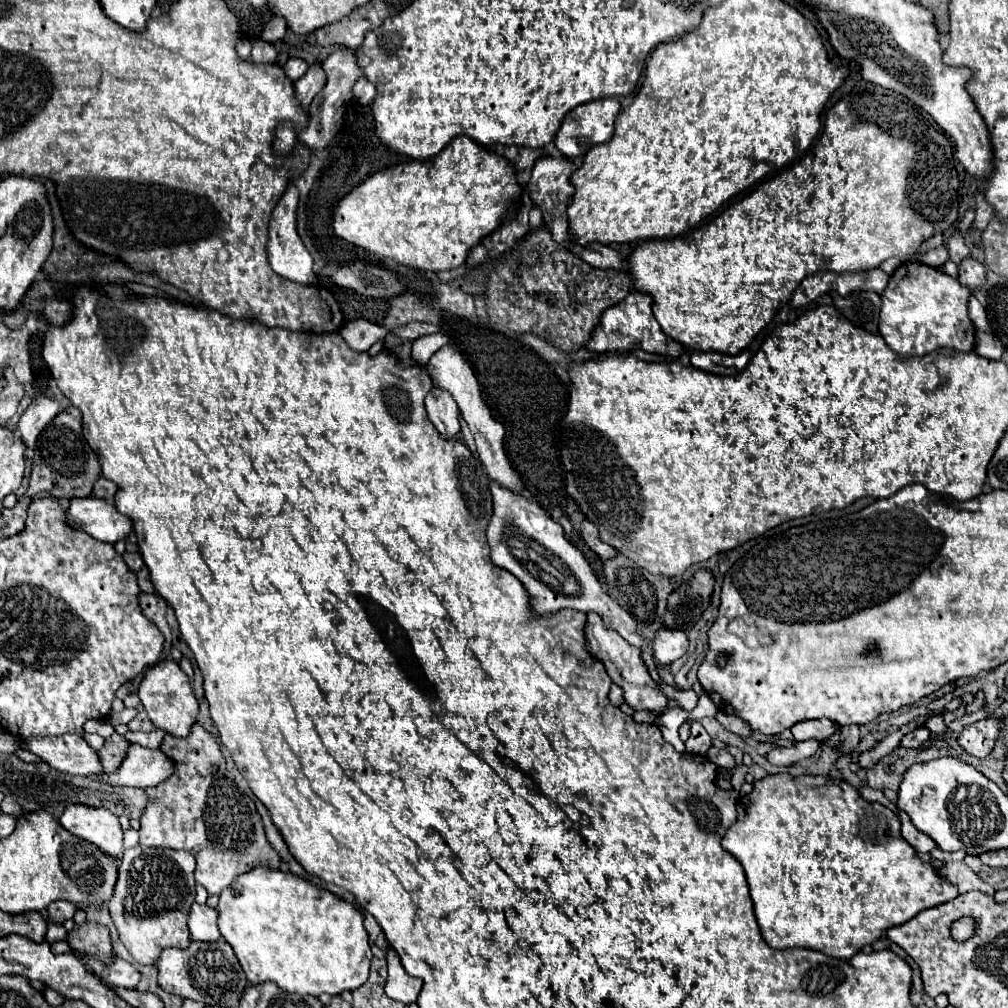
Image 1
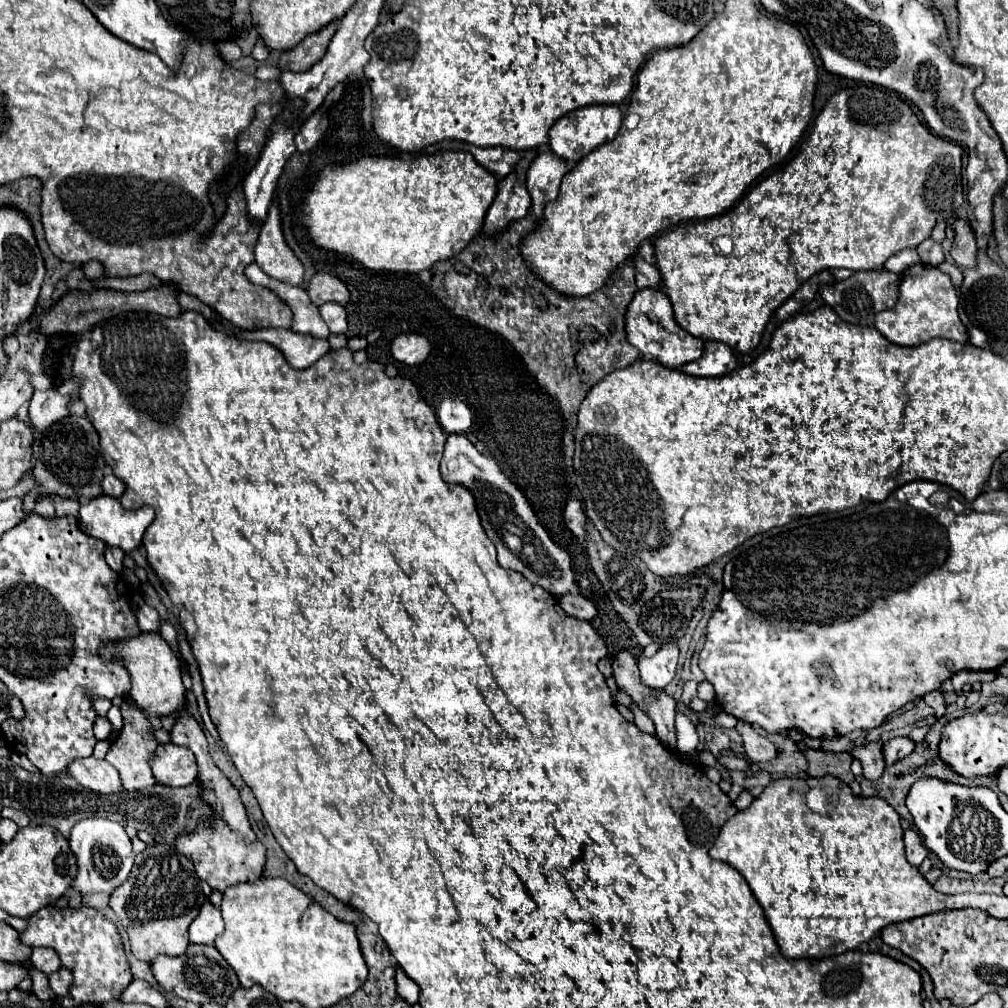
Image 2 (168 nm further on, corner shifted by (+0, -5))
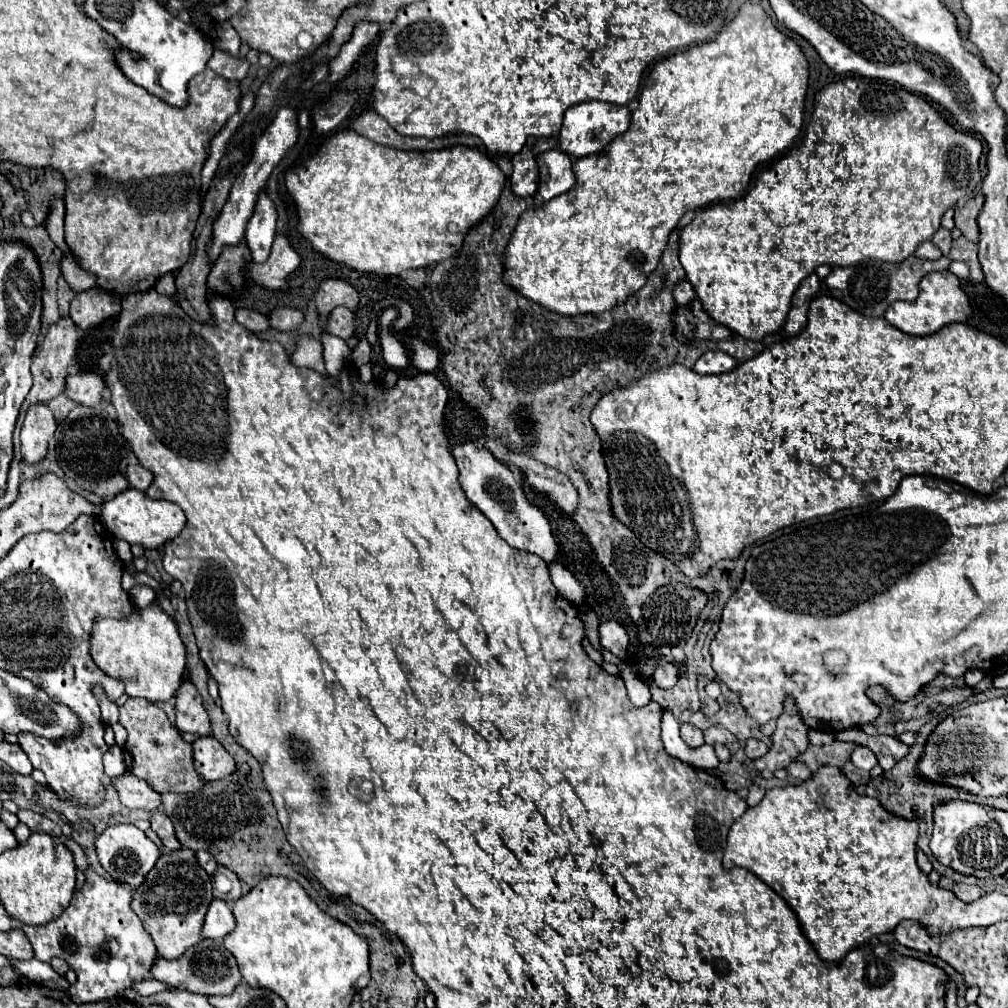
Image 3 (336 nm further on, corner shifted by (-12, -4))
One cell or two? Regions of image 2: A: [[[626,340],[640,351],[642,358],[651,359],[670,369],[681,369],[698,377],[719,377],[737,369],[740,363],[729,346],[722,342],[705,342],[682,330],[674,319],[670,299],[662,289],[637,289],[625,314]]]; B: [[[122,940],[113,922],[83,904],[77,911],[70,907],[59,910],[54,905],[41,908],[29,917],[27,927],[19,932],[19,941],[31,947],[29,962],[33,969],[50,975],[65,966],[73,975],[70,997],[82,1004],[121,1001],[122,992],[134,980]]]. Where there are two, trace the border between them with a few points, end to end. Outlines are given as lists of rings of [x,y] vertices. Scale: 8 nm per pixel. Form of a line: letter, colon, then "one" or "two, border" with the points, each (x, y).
A: two, border (705, 342), (702, 347), (702, 353), (696, 359), (687, 362), (681, 369)
B: two, border (31, 947), (45, 946), (52, 948), (58, 954), (62, 965)

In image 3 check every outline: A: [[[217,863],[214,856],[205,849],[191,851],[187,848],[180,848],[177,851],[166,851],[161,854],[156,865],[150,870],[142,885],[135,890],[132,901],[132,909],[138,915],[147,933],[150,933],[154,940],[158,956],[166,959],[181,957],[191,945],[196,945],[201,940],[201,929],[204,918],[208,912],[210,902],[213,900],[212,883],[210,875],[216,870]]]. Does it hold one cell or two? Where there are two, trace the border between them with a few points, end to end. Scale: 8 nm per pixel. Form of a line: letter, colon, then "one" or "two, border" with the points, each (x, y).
A: two, border (195, 852), (195, 859), (209, 876)

